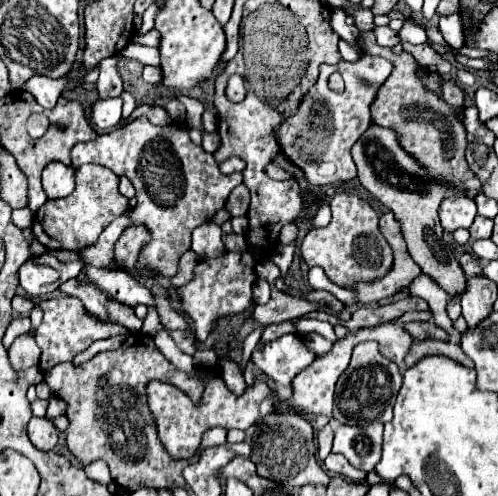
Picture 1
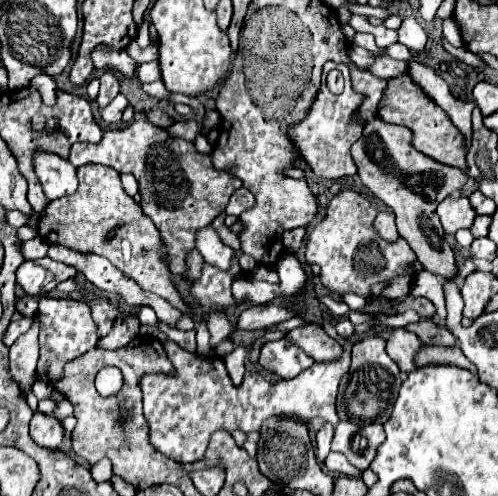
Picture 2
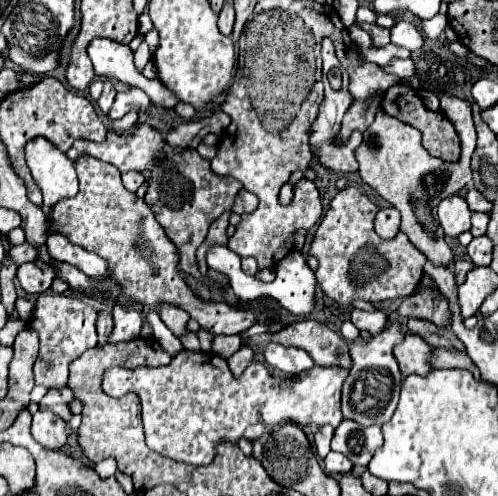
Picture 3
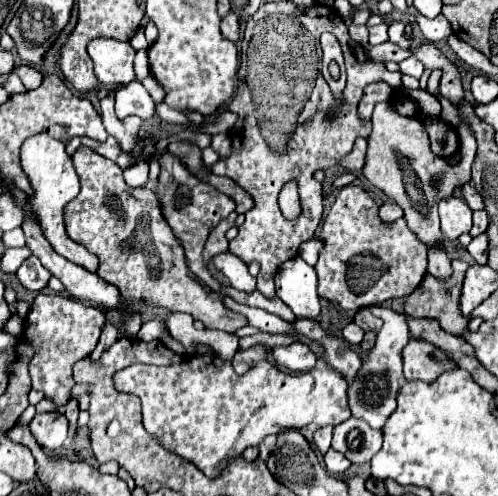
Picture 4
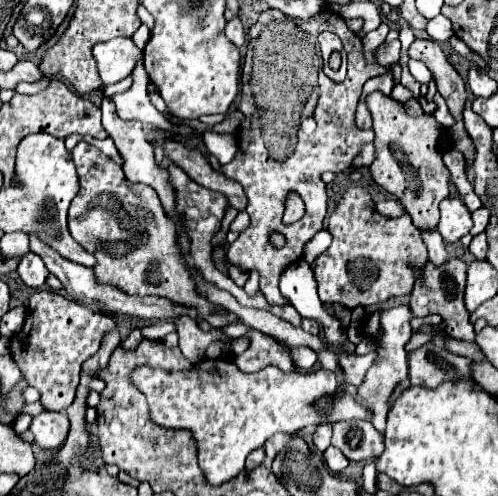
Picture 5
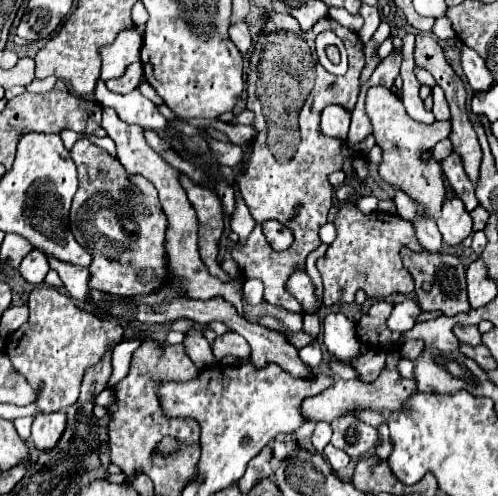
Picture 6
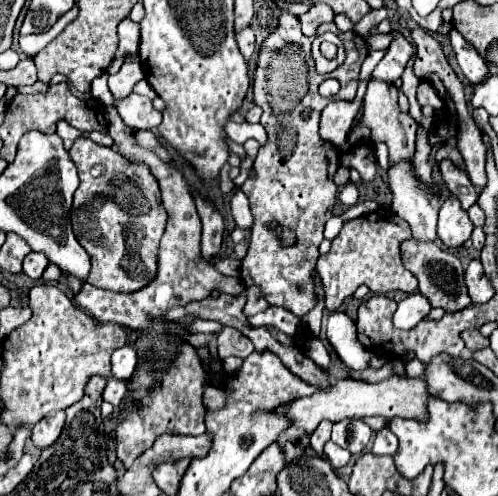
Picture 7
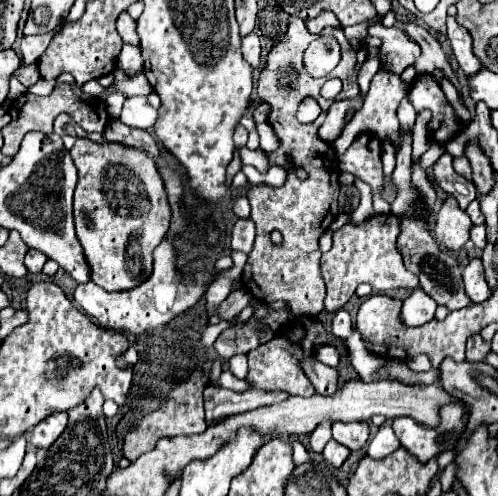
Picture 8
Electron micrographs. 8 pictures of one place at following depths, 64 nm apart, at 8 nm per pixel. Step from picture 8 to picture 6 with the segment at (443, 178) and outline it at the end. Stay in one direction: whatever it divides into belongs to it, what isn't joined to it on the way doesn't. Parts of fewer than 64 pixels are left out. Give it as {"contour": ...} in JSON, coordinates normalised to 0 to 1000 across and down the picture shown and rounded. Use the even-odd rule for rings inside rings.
{"contour":[[[908,310],[908,315],[892,319],[888,323],[888,347],[892,347],[896,363],[904,367],[912,391],[932,407],[936,423],[948,427],[960,415],[960,403],[956,403],[956,391],[952,391],[952,375],[944,371],[944,363],[940,363],[940,355],[932,347],[924,315]]]}

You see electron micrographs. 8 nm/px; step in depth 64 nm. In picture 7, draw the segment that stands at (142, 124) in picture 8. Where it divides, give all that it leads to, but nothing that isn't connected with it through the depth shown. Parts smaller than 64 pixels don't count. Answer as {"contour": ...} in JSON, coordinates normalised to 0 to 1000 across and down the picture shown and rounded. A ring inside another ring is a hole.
{"contour":[[[261,190],[253,194],[245,206],[237,206],[237,230],[245,234],[249,250],[257,258],[273,258],[273,262],[305,262],[321,250],[325,234],[317,222],[309,222],[305,202],[293,194],[277,194],[277,190]]]}

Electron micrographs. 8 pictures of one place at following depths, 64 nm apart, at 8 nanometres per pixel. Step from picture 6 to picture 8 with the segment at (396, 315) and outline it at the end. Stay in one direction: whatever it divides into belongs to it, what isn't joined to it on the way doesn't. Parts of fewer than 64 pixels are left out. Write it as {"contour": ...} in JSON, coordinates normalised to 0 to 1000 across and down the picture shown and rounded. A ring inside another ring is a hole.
{"contour":[[[835,581],[807,617],[807,645],[819,657],[839,657],[839,653],[855,653],[863,645],[871,645],[880,613],[847,585]]]}

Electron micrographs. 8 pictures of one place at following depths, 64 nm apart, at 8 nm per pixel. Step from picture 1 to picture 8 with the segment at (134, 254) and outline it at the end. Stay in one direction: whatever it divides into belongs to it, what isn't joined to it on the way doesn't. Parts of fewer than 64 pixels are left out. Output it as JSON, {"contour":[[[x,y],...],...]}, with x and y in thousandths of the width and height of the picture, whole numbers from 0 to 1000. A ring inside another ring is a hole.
{"contour":[[[157,278],[141,310],[157,343],[157,375],[149,387],[153,476],[169,500],[181,544],[189,544],[189,573],[217,589],[281,577],[305,552],[305,504],[325,488],[345,440],[329,363],[313,339],[313,323],[289,302],[233,286],[197,290],[181,278]]]}

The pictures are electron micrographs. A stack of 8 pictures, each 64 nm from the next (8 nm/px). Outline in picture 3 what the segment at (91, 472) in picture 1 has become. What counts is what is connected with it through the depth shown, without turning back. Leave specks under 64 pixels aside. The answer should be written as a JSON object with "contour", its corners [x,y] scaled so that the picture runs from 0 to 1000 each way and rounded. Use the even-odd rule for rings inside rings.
{"contour":[[[205,927],[205,931],[197,931],[193,940],[189,940],[189,948],[197,952],[197,960],[205,960],[205,964],[217,964],[217,960],[229,960],[233,956],[233,927]]]}

